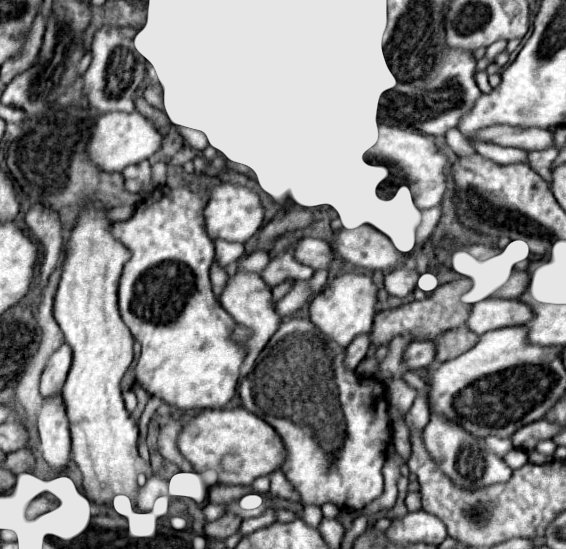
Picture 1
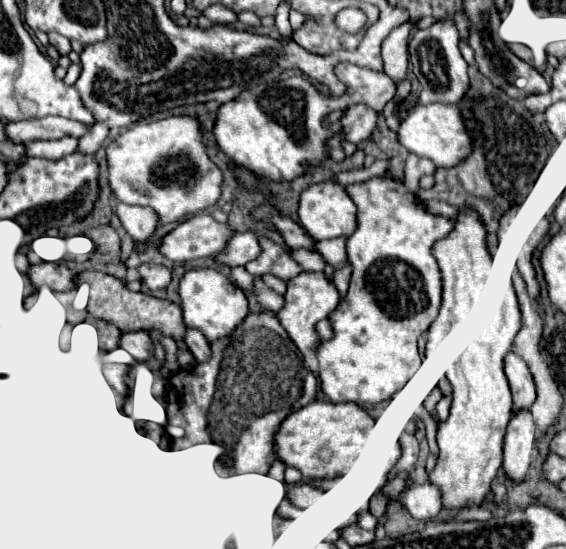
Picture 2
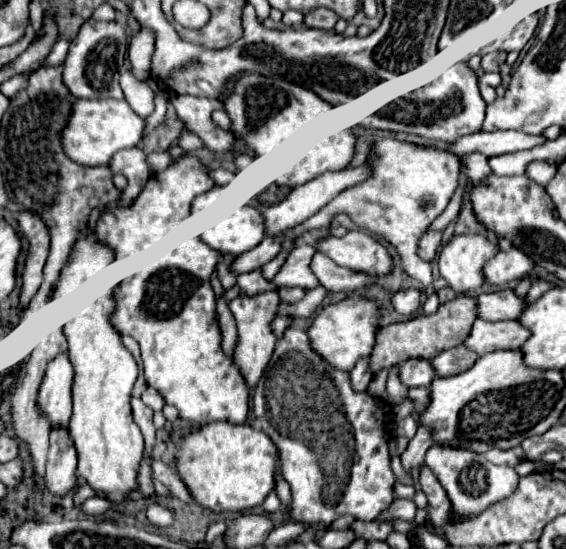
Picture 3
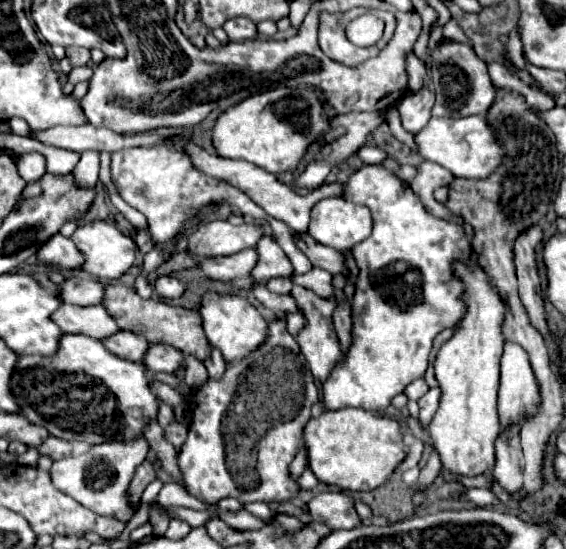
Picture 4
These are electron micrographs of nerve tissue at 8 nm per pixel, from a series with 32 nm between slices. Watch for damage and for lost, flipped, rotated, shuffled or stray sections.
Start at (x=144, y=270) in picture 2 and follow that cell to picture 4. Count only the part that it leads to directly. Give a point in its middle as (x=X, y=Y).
(x=168, y=287)

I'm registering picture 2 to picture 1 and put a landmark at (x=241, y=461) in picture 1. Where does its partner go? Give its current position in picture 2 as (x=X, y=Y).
(x=312, y=453)

